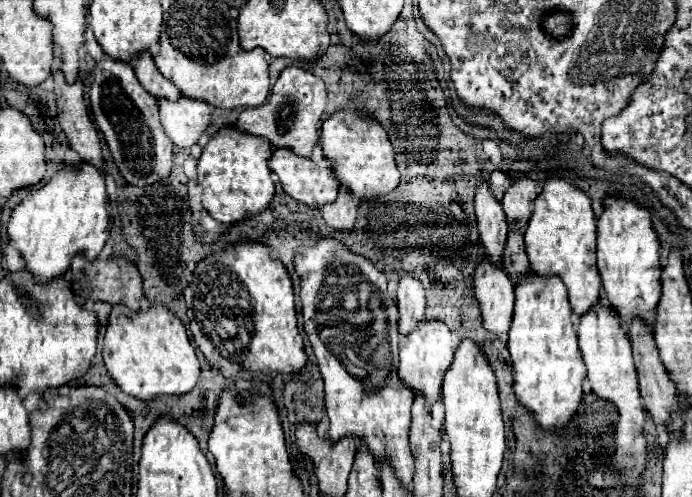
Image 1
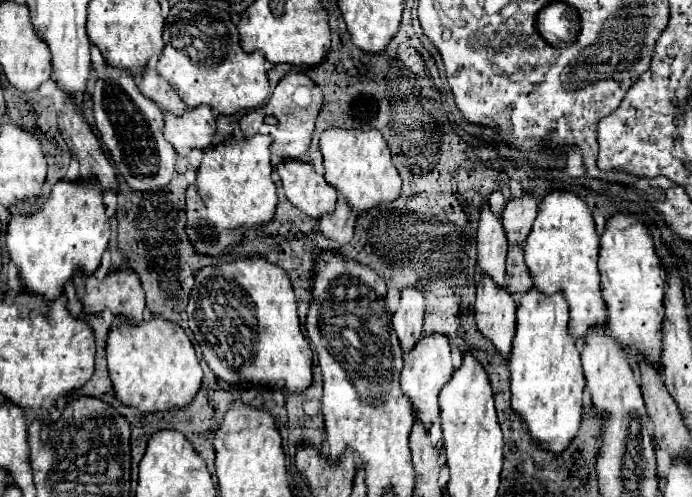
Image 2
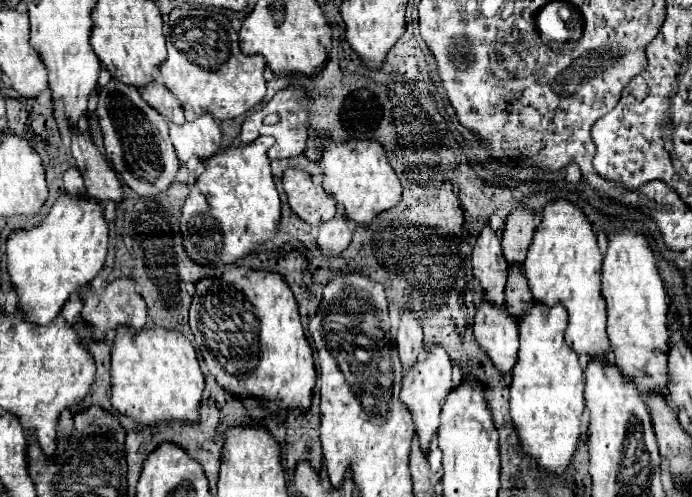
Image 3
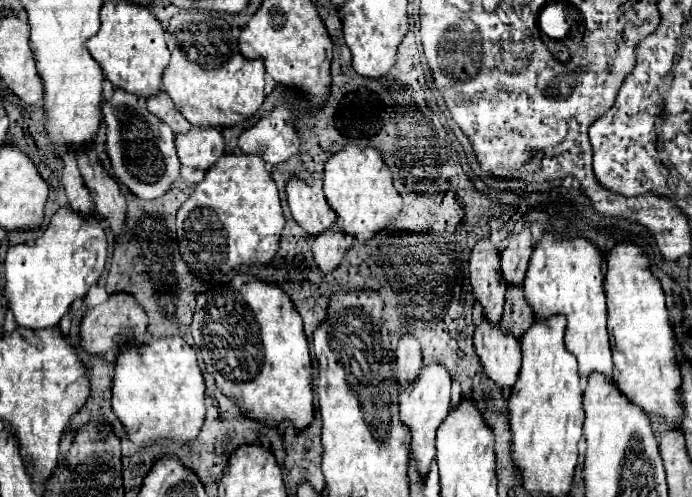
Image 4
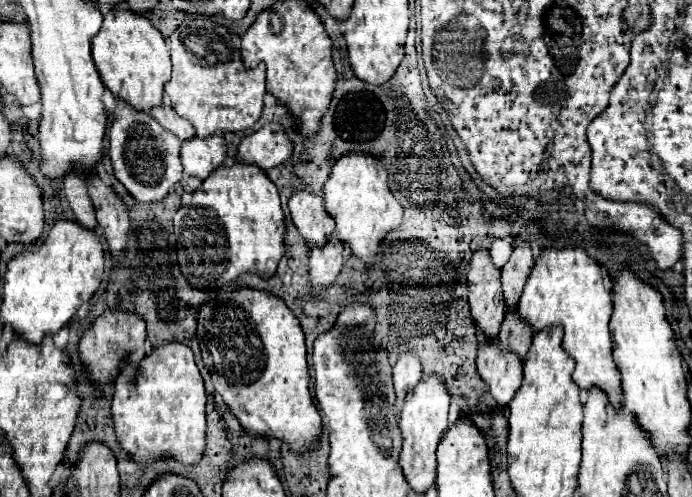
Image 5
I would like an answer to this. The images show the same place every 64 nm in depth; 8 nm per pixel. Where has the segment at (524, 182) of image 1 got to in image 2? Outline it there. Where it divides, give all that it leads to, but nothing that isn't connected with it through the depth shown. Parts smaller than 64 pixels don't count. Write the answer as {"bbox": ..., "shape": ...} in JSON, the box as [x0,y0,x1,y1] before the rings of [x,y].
{"bbox":[502,192,538,244],"shape":[[[522,192],[520,198],[510,198],[502,212],[502,222],[508,234],[508,244],[522,244],[532,230],[538,212],[538,198],[530,192]]]}

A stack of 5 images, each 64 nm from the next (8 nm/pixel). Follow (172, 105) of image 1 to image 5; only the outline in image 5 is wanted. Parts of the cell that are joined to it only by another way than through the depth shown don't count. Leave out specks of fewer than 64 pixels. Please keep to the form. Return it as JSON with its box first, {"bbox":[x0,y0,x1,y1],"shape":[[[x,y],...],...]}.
{"bbox":[180,134,226,180],"shape":[[[220,134],[216,136],[194,136],[182,142],[180,160],[188,174],[204,180],[212,170],[216,170],[226,158],[226,142]]]}

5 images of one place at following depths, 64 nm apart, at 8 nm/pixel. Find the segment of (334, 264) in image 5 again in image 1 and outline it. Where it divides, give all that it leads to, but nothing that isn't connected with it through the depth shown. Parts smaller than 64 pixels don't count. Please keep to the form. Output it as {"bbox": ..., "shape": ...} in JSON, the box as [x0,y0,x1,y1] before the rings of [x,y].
{"bbox":[322,186,358,230],"shape":[[[340,186],[340,192],[338,192],[338,198],[334,200],[334,204],[328,204],[322,208],[324,222],[334,230],[352,230],[352,226],[356,222],[356,210],[358,210],[356,202],[358,200],[352,198],[348,188]]]}

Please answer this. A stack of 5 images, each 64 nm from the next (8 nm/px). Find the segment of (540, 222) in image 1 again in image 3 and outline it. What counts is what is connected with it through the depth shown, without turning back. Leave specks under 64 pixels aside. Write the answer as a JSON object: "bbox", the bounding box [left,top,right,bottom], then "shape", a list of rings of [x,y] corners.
{"bbox":[524,200,610,358],"shape":[[[552,200],[542,210],[540,226],[534,232],[532,244],[528,248],[528,256],[524,260],[524,272],[530,284],[530,290],[534,294],[534,300],[544,302],[548,306],[554,306],[556,302],[564,304],[570,318],[566,328],[566,342],[570,348],[576,350],[578,356],[584,358],[604,358],[610,352],[610,342],[606,336],[606,302],[600,292],[600,264],[602,264],[602,252],[596,242],[596,234],[592,224],[588,222],[588,216],[570,200]]]}

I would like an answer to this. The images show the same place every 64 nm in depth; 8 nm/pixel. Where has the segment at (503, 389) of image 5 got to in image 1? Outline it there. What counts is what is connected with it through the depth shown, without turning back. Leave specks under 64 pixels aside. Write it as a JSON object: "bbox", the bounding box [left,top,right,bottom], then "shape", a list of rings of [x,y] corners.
{"bbox":[474,256,514,342],"shape":[[[484,256],[474,272],[474,288],[484,316],[484,328],[506,342],[514,306],[514,284],[510,276],[502,266],[496,268],[496,264]]]}

